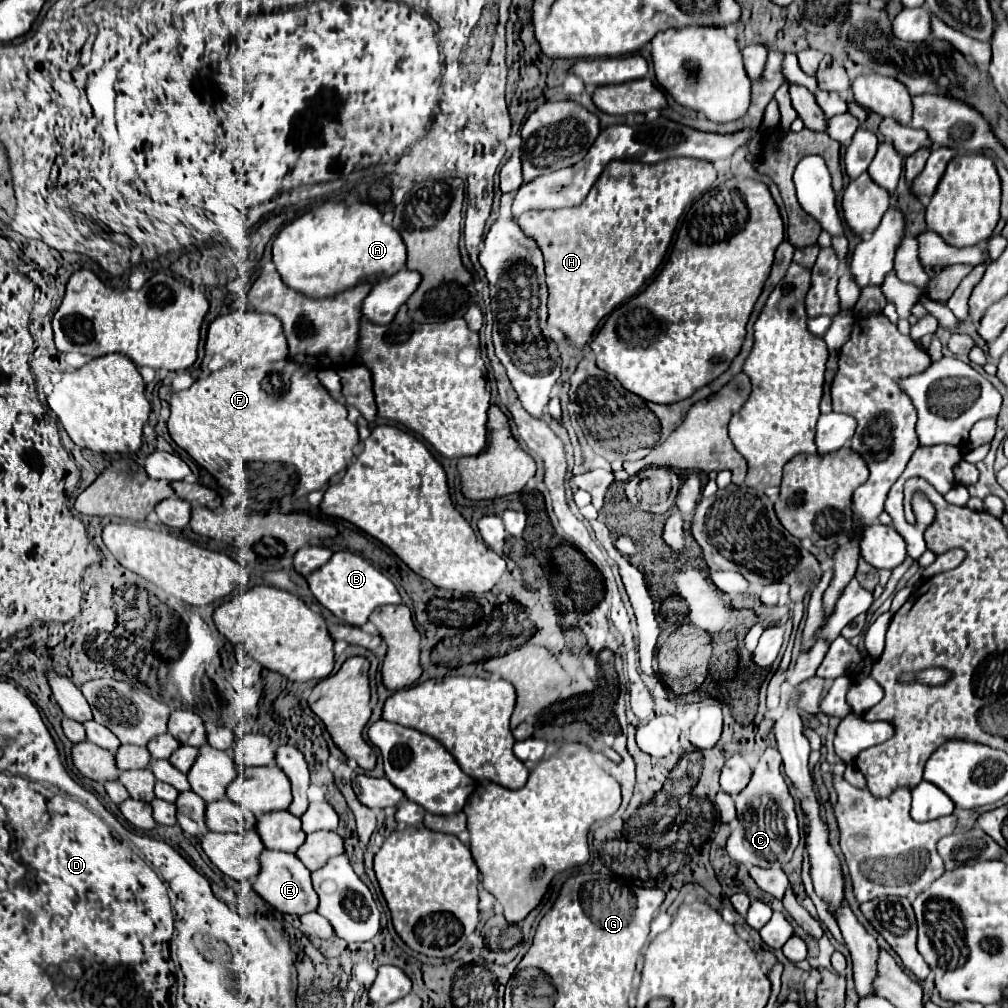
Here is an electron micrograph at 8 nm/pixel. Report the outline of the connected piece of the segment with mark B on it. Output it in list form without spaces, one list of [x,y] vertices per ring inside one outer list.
[[[350,551],[334,553],[330,557],[330,563],[326,563],[324,567],[308,575],[308,585],[320,605],[324,605],[344,623],[358,625],[358,627],[362,627],[368,621],[370,613],[376,607],[402,601],[394,583],[388,577],[384,577],[382,572],[367,559],[356,553],[350,553]]]

